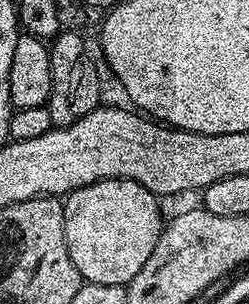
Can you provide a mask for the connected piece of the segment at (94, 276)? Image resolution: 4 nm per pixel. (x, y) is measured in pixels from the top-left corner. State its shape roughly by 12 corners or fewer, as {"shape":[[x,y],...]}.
{"shape":[[107,179],[63,204],[82,282],[128,285],[163,220],[157,194]]}

